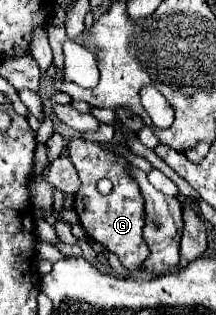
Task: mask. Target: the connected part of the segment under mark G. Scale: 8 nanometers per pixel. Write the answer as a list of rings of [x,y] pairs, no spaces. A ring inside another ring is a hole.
[[[115,125],[115,135],[109,143],[99,145],[91,143],[85,139],[71,137],[67,141],[67,155],[73,161],[79,179],[81,179],[81,189],[77,191],[73,199],[73,209],[79,215],[79,223],[87,231],[91,239],[101,243],[105,249],[115,253],[121,261],[121,265],[129,271],[135,271],[141,267],[141,263],[147,259],[149,249],[143,241],[143,225],[145,225],[145,201],[141,197],[137,181],[129,175],[127,165],[129,161],[115,151],[115,147],[129,147],[127,145],[127,133]],[[101,177],[107,177],[113,183],[113,191],[109,195],[101,195],[97,191],[97,181]]]

